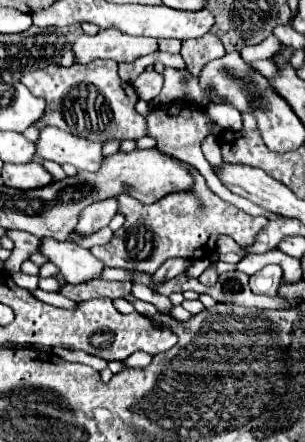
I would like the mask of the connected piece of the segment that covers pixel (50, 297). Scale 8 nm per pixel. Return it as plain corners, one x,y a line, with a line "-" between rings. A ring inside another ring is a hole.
37,288
36,290
31,291
32,295
46,304
52,304
52,306
65,308
65,309
74,309
78,306
78,303
64,297
59,292
46,292

